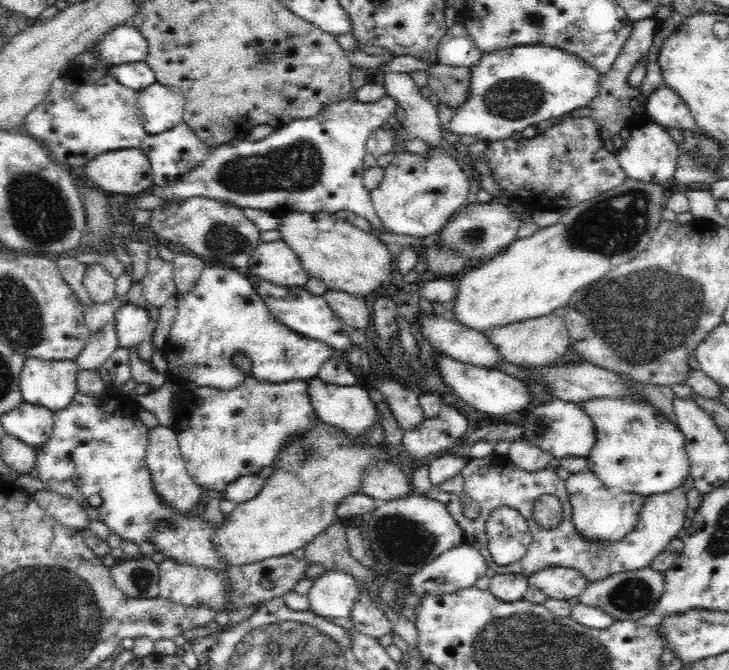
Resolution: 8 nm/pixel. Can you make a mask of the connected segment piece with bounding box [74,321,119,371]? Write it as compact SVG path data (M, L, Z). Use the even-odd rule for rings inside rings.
M113 321L108 326L104 326L98 334L93 334L88 344L74 358L78 371L97 369L112 356L114 350L119 348L118 344L115 322Z

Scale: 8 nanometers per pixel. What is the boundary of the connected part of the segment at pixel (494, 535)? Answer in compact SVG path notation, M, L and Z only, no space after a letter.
M508 507L494 509L485 522L488 550L496 564L518 562L526 553L530 537L524 517Z

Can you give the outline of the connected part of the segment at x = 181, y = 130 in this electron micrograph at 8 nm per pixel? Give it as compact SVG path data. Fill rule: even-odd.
M184 122L160 134L147 134L139 149L149 158L151 178L156 186L173 185L178 177L194 169L194 166L204 161L212 152L212 148L206 146Z

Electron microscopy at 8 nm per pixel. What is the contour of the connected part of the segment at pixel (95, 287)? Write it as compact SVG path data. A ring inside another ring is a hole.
M96 261L88 265L84 276L84 287L94 303L112 302L116 297L116 281L103 268L104 264Z

